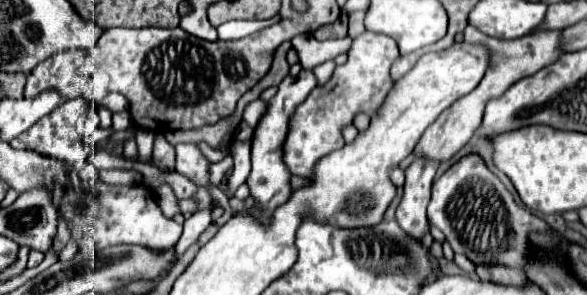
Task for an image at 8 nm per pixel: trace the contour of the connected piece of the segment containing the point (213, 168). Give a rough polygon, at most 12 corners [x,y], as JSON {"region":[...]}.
{"region":[[228,153],[221,162],[211,163],[211,184],[219,186],[225,173],[232,166],[233,158]]}

